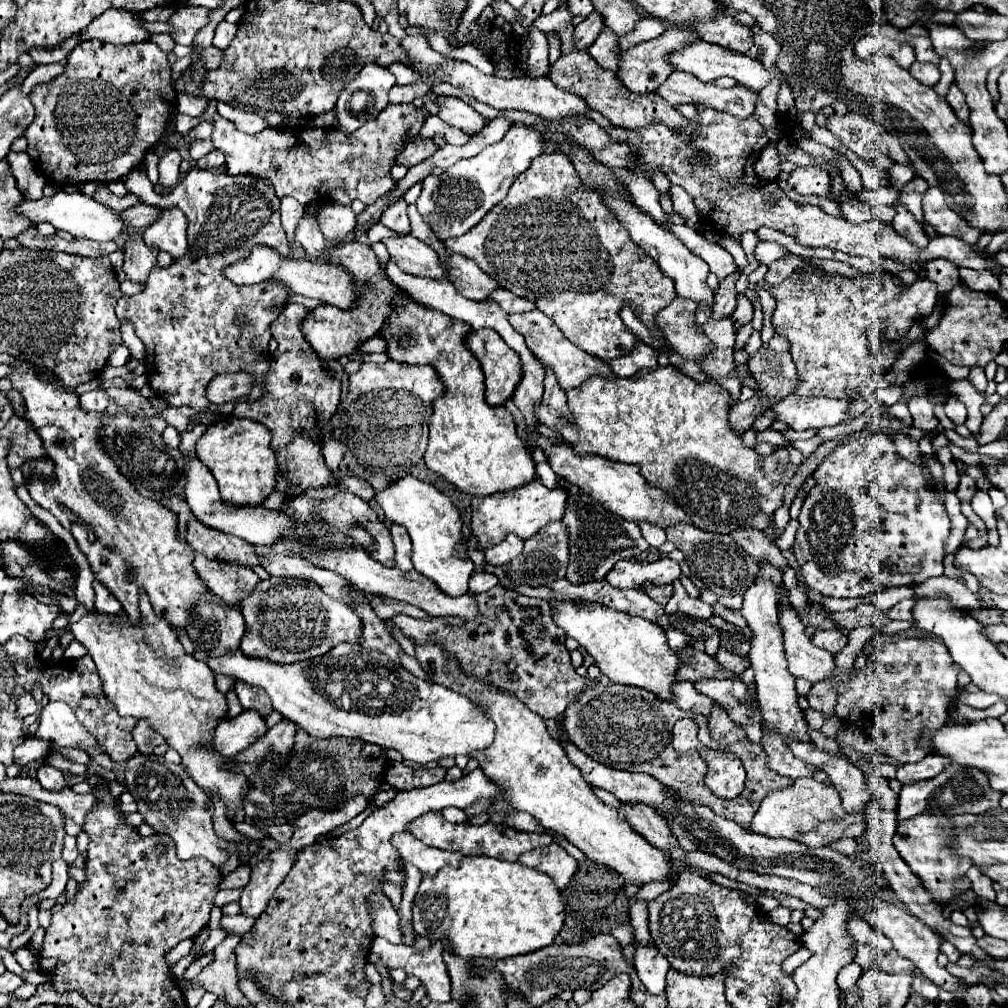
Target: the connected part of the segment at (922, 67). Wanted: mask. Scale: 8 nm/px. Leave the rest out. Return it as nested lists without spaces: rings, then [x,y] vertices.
[[[914,62],[908,72],[912,74],[912,78],[918,78],[922,84],[926,86],[934,86],[940,80],[940,70],[932,64],[922,64],[922,62]]]

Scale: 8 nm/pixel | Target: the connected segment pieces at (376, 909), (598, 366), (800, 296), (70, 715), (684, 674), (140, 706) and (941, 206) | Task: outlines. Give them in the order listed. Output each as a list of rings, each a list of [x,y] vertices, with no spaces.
[[[382,892],[374,894],[370,900],[372,900],[372,912],[374,912],[374,922],[372,922],[374,934],[386,938],[392,944],[402,944],[404,934],[400,928],[400,916],[392,908],[390,900]]]
[[[532,310],[532,312],[526,312],[526,314],[514,314],[514,316],[508,316],[508,320],[514,326],[514,330],[518,330],[524,336],[526,346],[544,364],[544,368],[554,370],[554,374],[558,378],[558,386],[564,392],[568,392],[570,388],[580,388],[592,376],[616,378],[616,374],[612,372],[608,362],[604,362],[596,356],[590,356],[588,352],[582,352],[578,346],[574,346],[570,340],[566,340],[566,336],[560,332],[560,328],[548,316],[544,316],[542,312]]]
[[[882,272],[880,276],[876,274],[864,274],[860,278],[846,278],[846,276],[834,276],[828,282],[820,278],[818,274],[804,274],[798,280],[798,274],[786,278],[778,286],[766,286],[774,300],[776,300],[776,310],[774,310],[774,326],[776,332],[786,336],[790,342],[790,354],[792,360],[798,368],[798,394],[800,396],[828,396],[828,398],[848,398],[852,392],[862,392],[864,384],[872,376],[882,376],[894,362],[892,356],[872,356],[868,354],[868,328],[880,328],[888,340],[898,340],[902,338],[910,324],[916,318],[922,318],[932,312],[934,304],[938,298],[938,288],[936,282],[932,282],[928,276],[918,276],[916,282],[902,286],[902,280],[898,274],[886,274]]]
[[[48,702],[40,712],[40,728],[36,730],[40,740],[52,740],[58,746],[80,748],[84,752],[98,750],[104,752],[102,744],[94,738],[94,734],[86,732],[82,724],[78,724],[74,712],[64,702]]]
[[[686,648],[680,656],[680,670],[678,670],[678,676],[682,680],[688,680],[688,682],[698,682],[698,680],[710,680],[710,678],[716,678],[716,680],[722,680],[722,678],[734,678],[734,680],[742,680],[740,674],[734,674],[730,670],[726,670],[724,666],[720,666],[716,662],[716,658],[708,656],[706,652],[698,652],[696,648]]]
[[[144,592],[140,612],[142,616],[136,626],[128,620],[116,622],[116,616],[92,610],[68,628],[92,656],[104,684],[104,694],[114,704],[116,712],[138,720],[146,718],[152,728],[158,730],[182,756],[182,764],[194,782],[204,792],[218,792],[228,808],[228,816],[234,816],[234,812],[242,808],[242,796],[248,792],[248,780],[242,774],[228,770],[228,760],[210,750],[210,736],[216,724],[226,718],[226,700],[214,686],[214,672],[204,662],[186,655],[178,636],[164,618],[154,614]]]
[[[938,188],[926,190],[922,208],[924,208],[926,222],[934,228],[936,234],[958,236],[970,244],[976,244],[978,238],[982,236],[976,228],[970,228],[970,224],[966,224],[966,220],[962,220],[962,216],[958,216],[952,208],[948,208],[948,204],[944,202],[942,192]]]

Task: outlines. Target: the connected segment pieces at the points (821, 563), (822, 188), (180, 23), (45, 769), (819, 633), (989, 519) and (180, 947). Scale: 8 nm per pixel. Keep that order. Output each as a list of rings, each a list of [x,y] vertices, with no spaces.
[[[852,432],[848,436],[844,436],[844,442],[840,442],[836,446],[836,450],[832,454],[828,454],[822,464],[814,470],[812,478],[816,480],[816,486],[808,492],[804,504],[802,504],[802,510],[800,510],[800,516],[798,516],[798,522],[800,522],[800,528],[796,532],[796,542],[794,542],[794,556],[798,560],[798,564],[802,566],[802,572],[804,572],[804,580],[806,584],[812,588],[812,590],[818,590],[820,594],[824,596],[836,596],[836,598],[868,598],[876,592],[878,584],[886,586],[886,588],[892,588],[892,586],[914,586],[914,584],[922,584],[924,580],[928,578],[934,578],[934,576],[942,576],[942,560],[946,556],[946,550],[944,550],[944,544],[946,544],[946,538],[950,534],[950,520],[948,520],[948,514],[944,510],[944,498],[936,492],[936,490],[930,490],[924,476],[920,474],[920,468],[914,466],[912,462],[900,458],[890,442],[890,438],[886,434],[870,434],[870,436],[864,436],[862,432]]]
[[[804,166],[804,168],[796,168],[790,178],[788,184],[798,192],[798,194],[812,194],[812,196],[828,196],[830,194],[830,176],[826,170],[818,168],[818,166]]]
[[[184,8],[180,12],[174,12],[170,18],[174,30],[172,36],[178,44],[192,46],[198,30],[202,30],[210,22],[210,10],[208,8]]]
[[[50,765],[42,766],[36,778],[38,782],[42,782],[42,788],[46,790],[60,790],[66,786],[63,773]]]
[[[816,630],[816,634],[812,636],[812,642],[818,648],[828,650],[830,654],[838,654],[846,646],[848,636],[840,630]]]
[[[977,491],[972,498],[971,506],[974,512],[985,522],[989,540],[988,544],[996,546],[999,542],[999,536],[996,530],[997,520],[992,500],[987,492]]]
[[[191,939],[183,940],[165,955],[165,960],[169,963],[178,962],[182,957],[190,953],[192,944]]]

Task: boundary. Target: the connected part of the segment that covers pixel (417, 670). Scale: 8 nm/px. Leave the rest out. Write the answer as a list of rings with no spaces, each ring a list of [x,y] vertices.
[[[404,652],[400,653],[399,658],[400,658],[400,664],[410,673],[412,673],[413,675],[415,675],[419,678],[422,678],[430,683],[433,683],[433,681],[430,679],[428,673],[421,668],[419,662],[416,660],[416,658],[409,656]]]

